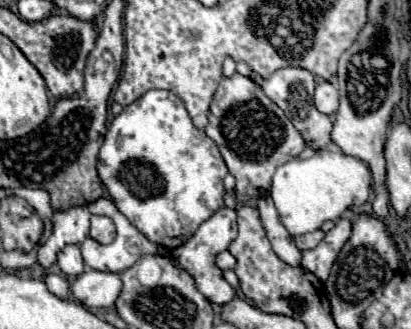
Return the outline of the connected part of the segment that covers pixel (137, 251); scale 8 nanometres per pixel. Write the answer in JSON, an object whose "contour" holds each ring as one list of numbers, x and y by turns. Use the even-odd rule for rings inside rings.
{"contour":[[121,216,117,238,111,244,101,246,93,238,87,238,81,244,81,254,85,264,93,270,121,272,131,268,143,254,159,254,159,244,149,242,141,232,137,232,137,228,129,224,125,216]]}

